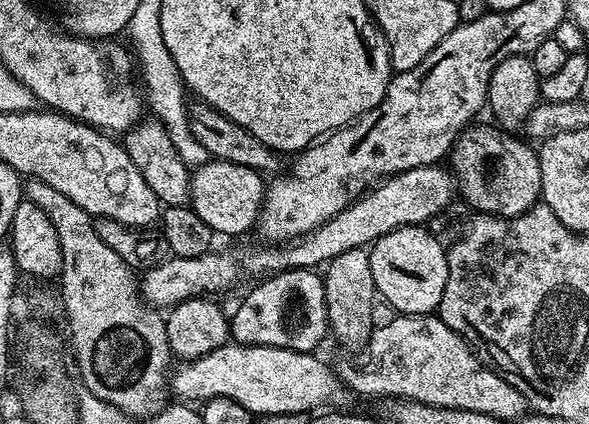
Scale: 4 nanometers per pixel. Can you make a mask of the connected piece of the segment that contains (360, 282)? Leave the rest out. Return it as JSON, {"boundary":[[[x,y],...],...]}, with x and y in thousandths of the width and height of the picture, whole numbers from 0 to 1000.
{"boundary":[[[623,583],[587,590],[587,599],[574,599],[574,608],[559,613],[547,642],[560,792],[591,830],[616,833],[632,795],[632,724],[642,717],[642,691],[625,597]]]}

